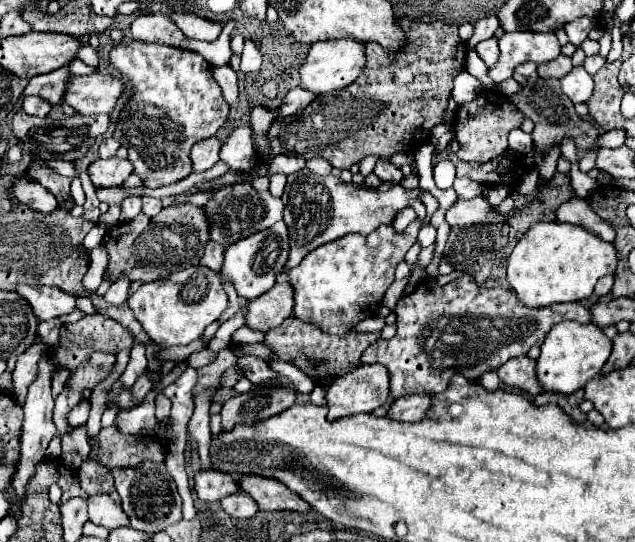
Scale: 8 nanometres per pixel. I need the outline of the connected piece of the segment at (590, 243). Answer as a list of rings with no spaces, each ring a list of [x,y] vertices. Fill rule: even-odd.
[[[538,222],[530,226],[524,238],[514,246],[508,258],[508,284],[520,302],[532,308],[550,306],[554,302],[578,302],[592,296],[594,284],[616,270],[616,250],[610,242],[590,234],[574,224]]]

